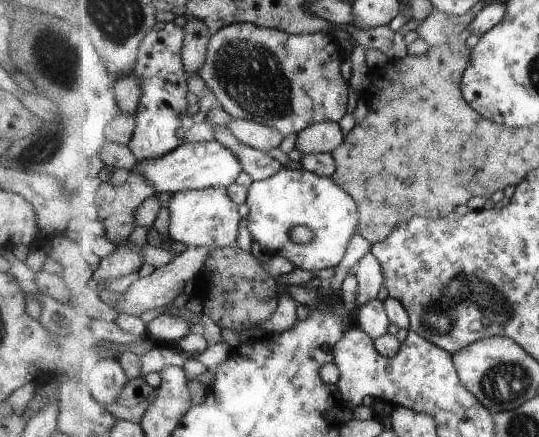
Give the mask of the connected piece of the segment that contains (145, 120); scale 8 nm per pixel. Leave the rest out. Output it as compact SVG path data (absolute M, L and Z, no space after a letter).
M175 20L170 22L157 22L155 27L147 34L140 47L140 59L136 63L135 74L140 76L144 89L144 96L138 111L138 126L129 147L141 162L157 159L174 152L182 144L182 133L187 124L181 119L189 111L189 73L184 62L184 39L186 28L180 27Z

